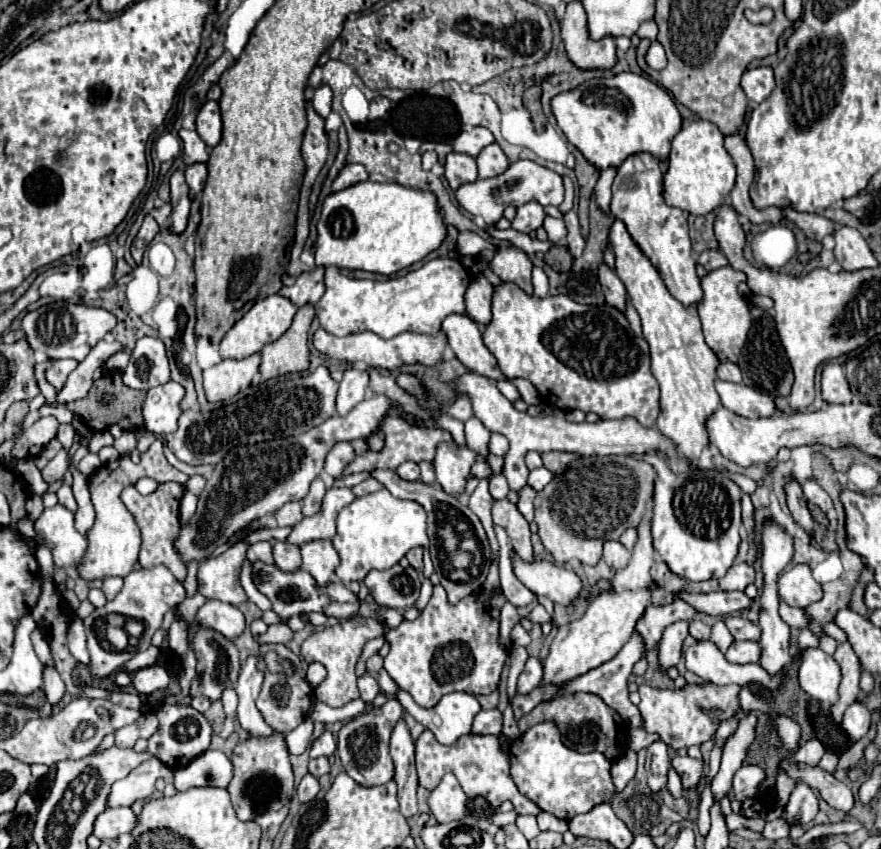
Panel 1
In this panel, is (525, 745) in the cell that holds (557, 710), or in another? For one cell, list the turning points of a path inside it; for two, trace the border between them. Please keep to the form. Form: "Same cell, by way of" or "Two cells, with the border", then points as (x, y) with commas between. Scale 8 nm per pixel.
Two cells, with the border (522, 733), (527, 732), (536, 724), (553, 722), (558, 727), (562, 742), (567, 747), (579, 753), (598, 751), (612, 762)

